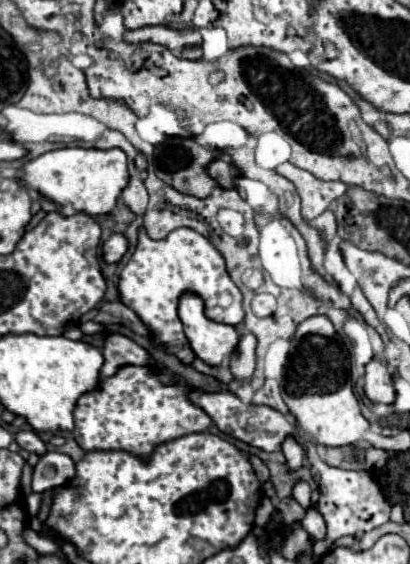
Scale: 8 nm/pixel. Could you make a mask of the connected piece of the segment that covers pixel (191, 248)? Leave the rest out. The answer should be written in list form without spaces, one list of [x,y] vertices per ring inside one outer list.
[[[140,227],[138,245],[130,261],[120,273],[120,301],[134,309],[142,321],[158,333],[158,347],[166,353],[176,355],[182,363],[190,365],[194,359],[194,351],[188,347],[188,341],[182,333],[182,323],[178,321],[178,297],[184,291],[198,293],[206,301],[206,315],[218,323],[238,325],[244,321],[242,309],[242,293],[228,277],[222,255],[210,245],[200,233],[192,229],[176,229],[166,239],[154,241]]]

